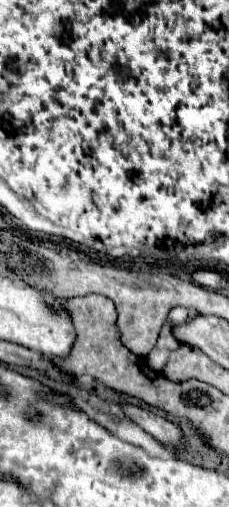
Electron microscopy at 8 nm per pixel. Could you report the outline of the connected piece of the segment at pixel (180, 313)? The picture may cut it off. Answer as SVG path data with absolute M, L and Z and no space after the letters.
M182 306L182 308L174 308L174 310L170 310L168 320L172 322L172 326L178 326L178 324L184 324L184 322L192 320L196 314L198 314L196 310L190 310L190 308L184 308L184 306Z

